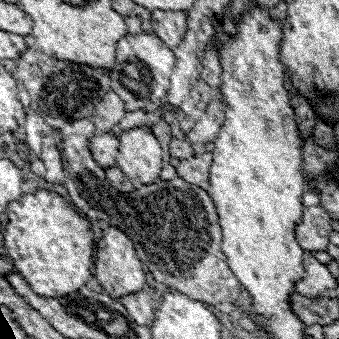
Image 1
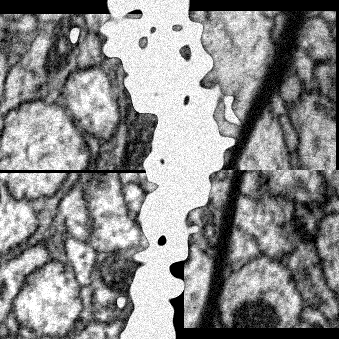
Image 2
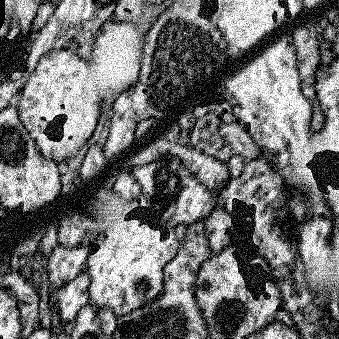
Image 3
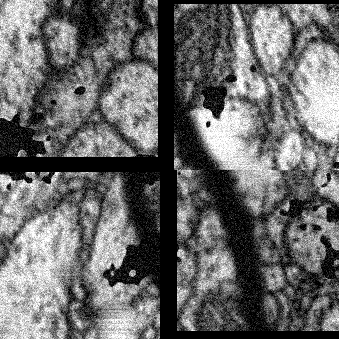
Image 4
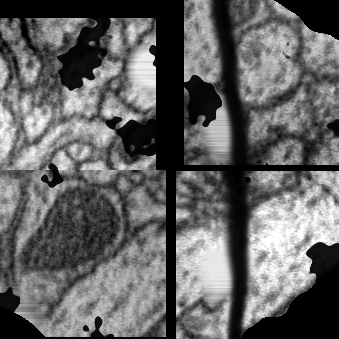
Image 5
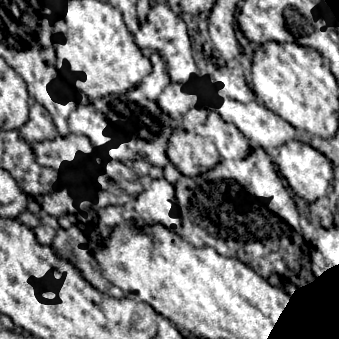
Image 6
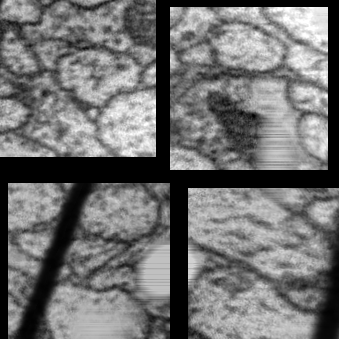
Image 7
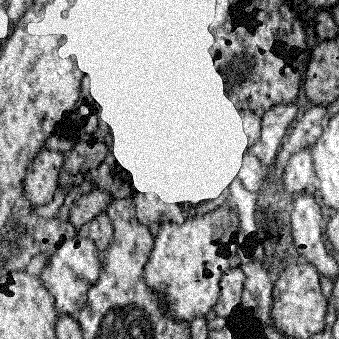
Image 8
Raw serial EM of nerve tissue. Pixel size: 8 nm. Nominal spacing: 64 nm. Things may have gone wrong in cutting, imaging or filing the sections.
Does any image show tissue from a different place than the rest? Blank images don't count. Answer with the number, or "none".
none

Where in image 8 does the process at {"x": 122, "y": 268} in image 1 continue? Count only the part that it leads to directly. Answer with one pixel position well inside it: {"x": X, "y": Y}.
{"x": 331, "y": 67}

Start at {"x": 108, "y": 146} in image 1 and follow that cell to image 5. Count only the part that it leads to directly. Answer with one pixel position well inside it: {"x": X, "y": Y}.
{"x": 77, "y": 151}

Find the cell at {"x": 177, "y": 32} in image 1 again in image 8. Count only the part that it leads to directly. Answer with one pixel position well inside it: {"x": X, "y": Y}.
{"x": 101, "y": 230}

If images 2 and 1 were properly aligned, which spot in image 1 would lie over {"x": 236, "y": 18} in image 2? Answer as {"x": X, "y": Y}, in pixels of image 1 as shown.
{"x": 279, "y": 276}

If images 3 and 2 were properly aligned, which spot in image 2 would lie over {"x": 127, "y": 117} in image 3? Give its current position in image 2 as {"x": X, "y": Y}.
{"x": 117, "y": 159}

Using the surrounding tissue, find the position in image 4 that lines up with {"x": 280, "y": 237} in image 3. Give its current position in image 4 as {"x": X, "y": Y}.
{"x": 96, "y": 48}

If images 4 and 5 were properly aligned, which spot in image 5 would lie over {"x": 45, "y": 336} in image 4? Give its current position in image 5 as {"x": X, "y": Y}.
{"x": 279, "y": 225}

